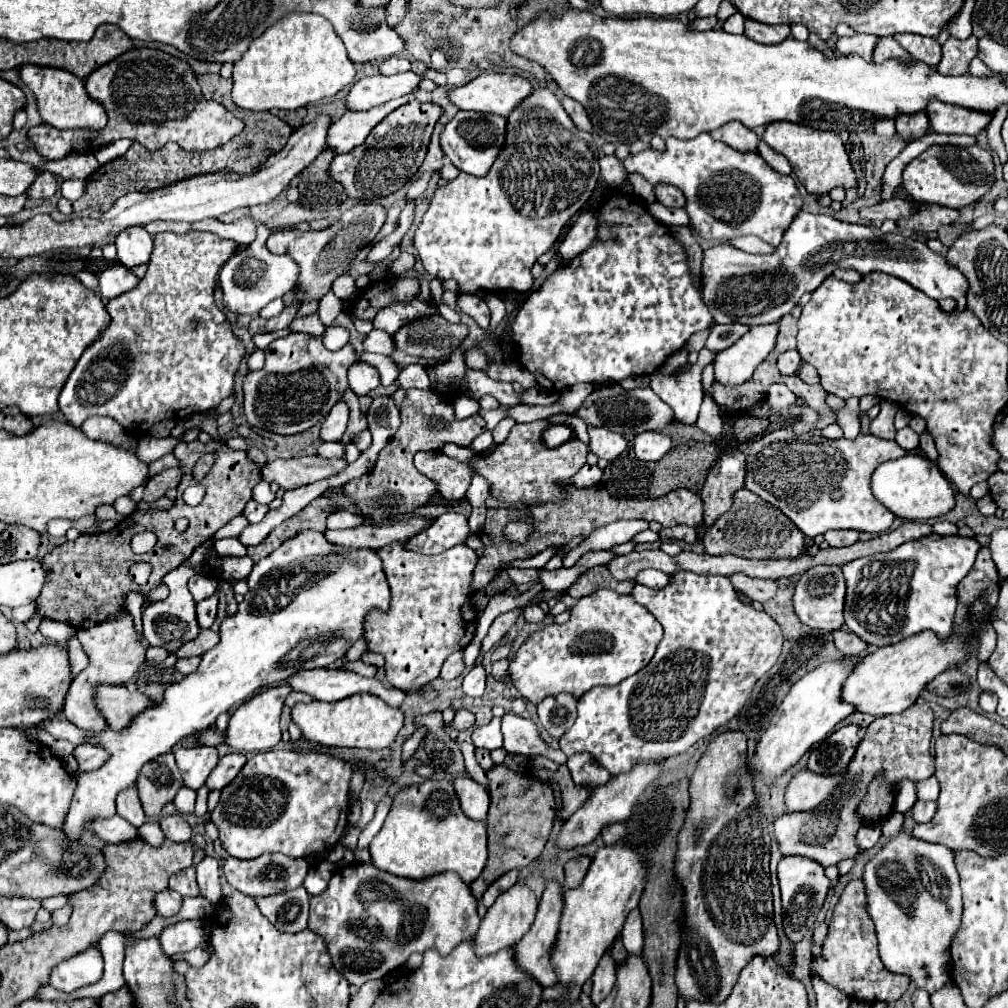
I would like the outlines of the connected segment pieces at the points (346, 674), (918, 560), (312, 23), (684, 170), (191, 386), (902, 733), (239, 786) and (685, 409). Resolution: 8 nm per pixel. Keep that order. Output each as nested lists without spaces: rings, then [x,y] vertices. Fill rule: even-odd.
[[[298,669],[286,683],[292,691],[304,691],[320,701],[340,701],[354,693],[372,693],[390,707],[400,707],[406,697],[400,689],[386,689],[378,679],[366,679],[348,669]]]
[[[936,533],[926,535],[918,541],[908,541],[896,547],[890,553],[878,553],[854,559],[842,565],[846,577],[846,605],[844,605],[844,621],[846,627],[866,641],[872,647],[894,645],[906,637],[912,637],[922,631],[934,631],[940,639],[948,639],[954,627],[956,613],[956,585],[962,577],[972,569],[976,553],[980,551],[980,543],[972,537],[940,537]]]
[[[290,13],[280,19],[280,23],[270,25],[260,37],[256,37],[240,61],[234,63],[234,89],[232,101],[250,111],[270,111],[270,109],[298,109],[318,103],[322,99],[334,97],[356,77],[356,67],[350,61],[342,39],[334,33],[328,19],[312,13]]]
[[[708,133],[698,135],[696,139],[666,139],[666,151],[658,153],[654,149],[646,149],[638,155],[630,155],[628,159],[622,161],[622,167],[626,173],[638,173],[642,175],[652,187],[658,183],[674,185],[678,187],[684,197],[688,199],[688,217],[690,217],[690,227],[704,239],[720,239],[720,241],[730,241],[734,237],[742,235],[756,235],[764,239],[766,243],[778,247],[784,231],[788,225],[794,221],[796,213],[802,207],[802,197],[798,193],[798,185],[792,177],[776,173],[762,157],[760,153],[740,153],[728,147],[722,141],[714,141]]]
[[[158,233],[154,237],[154,251],[144,279],[126,295],[106,303],[110,325],[84,351],[60,393],[60,411],[70,425],[80,427],[90,415],[106,415],[116,419],[128,433],[144,437],[162,417],[186,419],[218,407],[234,393],[234,377],[246,355],[246,345],[234,333],[226,313],[216,307],[214,289],[220,267],[236,251],[238,243],[220,239],[214,233]]]
[[[914,703],[900,715],[876,717],[854,753],[854,759],[846,767],[840,785],[834,789],[830,799],[812,811],[804,813],[784,813],[774,821],[774,835],[780,845],[782,855],[802,855],[822,863],[822,867],[838,865],[844,859],[858,855],[856,831],[862,817],[858,815],[858,805],[868,795],[868,785],[882,775],[882,779],[892,785],[908,777],[912,781],[926,781],[934,773],[934,759],[930,755],[932,741],[932,709],[928,703]]]
[[[284,749],[256,753],[242,767],[236,781],[222,789],[220,803],[210,813],[210,819],[220,831],[220,841],[224,849],[236,859],[256,859],[258,855],[276,851],[290,857],[312,857],[336,845],[344,835],[344,829],[348,825],[350,775],[352,771],[348,763],[322,753],[298,755]]]
[[[706,347],[699,351],[698,363],[686,367],[680,373],[674,373],[670,377],[662,377],[658,373],[650,375],[652,389],[668,403],[674,411],[674,421],[682,425],[694,425],[698,419],[700,403],[702,403],[702,369],[710,361],[712,351],[706,351]]]

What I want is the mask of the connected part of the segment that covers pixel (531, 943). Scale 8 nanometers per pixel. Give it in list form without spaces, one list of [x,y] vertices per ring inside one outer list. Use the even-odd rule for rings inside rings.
[[[548,881],[530,931],[520,939],[518,945],[514,945],[514,961],[516,961],[516,965],[524,973],[530,973],[530,977],[534,977],[542,987],[554,987],[556,985],[556,975],[552,971],[548,953],[550,953],[550,947],[554,945],[554,939],[556,939],[556,933],[558,933],[560,913],[562,913],[562,889],[558,887],[556,881]]]

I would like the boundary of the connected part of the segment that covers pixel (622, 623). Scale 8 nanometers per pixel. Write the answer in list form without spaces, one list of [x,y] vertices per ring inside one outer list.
[[[600,589],[592,595],[582,597],[570,611],[570,619],[562,625],[552,623],[534,631],[514,653],[510,663],[510,677],[518,693],[532,705],[558,693],[570,693],[580,699],[592,687],[618,685],[628,675],[638,673],[650,663],[654,651],[662,639],[662,625],[650,615],[650,611],[634,601],[632,595],[622,595],[612,589]]]

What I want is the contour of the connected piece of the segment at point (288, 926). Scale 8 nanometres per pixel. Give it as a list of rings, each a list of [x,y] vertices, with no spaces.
[[[304,887],[294,891],[286,891],[272,897],[254,899],[258,903],[260,913],[282,933],[298,933],[306,929],[308,921],[308,899]]]

